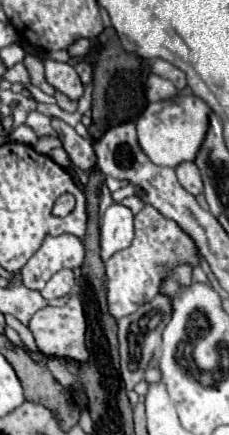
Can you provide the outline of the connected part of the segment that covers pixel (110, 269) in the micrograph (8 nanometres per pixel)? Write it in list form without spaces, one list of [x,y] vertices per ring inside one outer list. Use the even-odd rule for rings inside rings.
[[[145,205],[141,213],[135,215],[135,239],[131,247],[115,253],[105,263],[105,285],[107,285],[107,305],[115,319],[135,313],[141,305],[151,301],[159,293],[159,285],[167,273],[173,273],[175,265],[189,261],[197,265],[197,249],[191,237],[175,225],[175,221],[163,217],[151,205]]]

